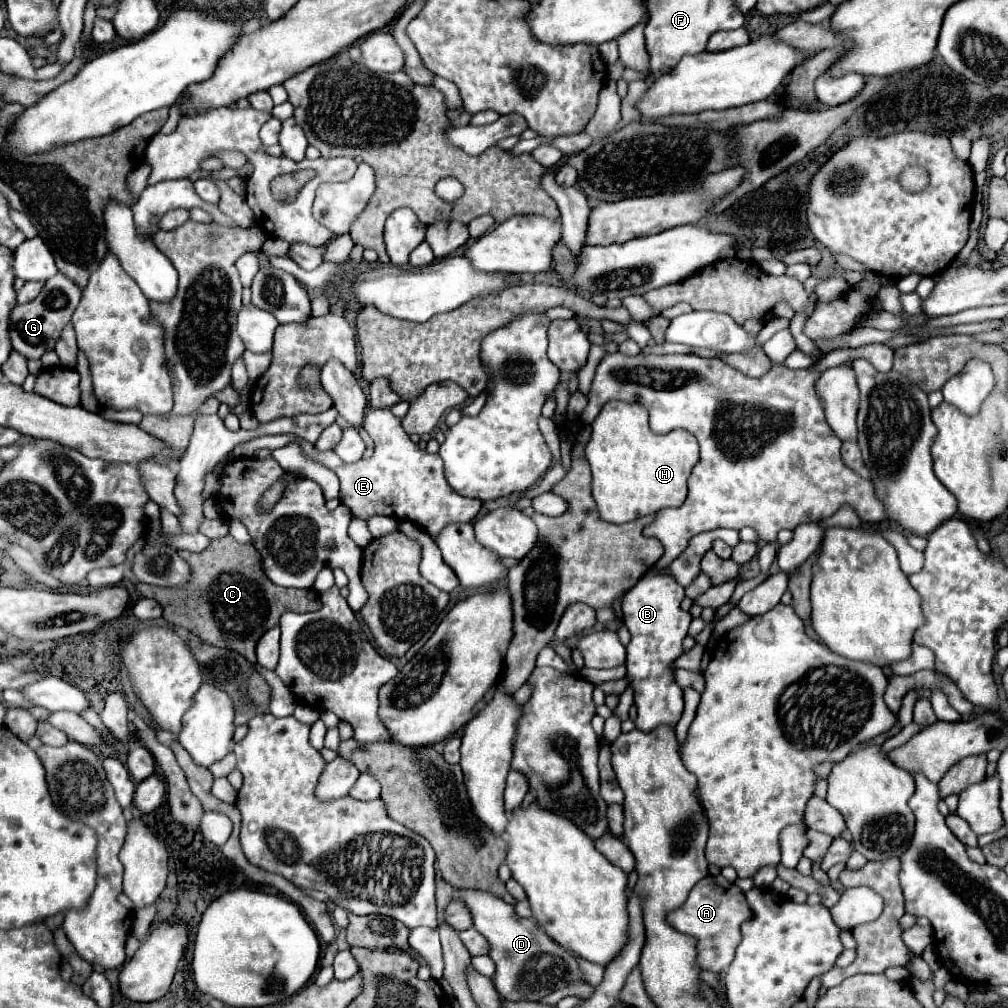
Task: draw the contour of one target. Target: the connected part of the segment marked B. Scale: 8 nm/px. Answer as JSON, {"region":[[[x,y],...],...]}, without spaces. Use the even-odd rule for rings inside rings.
{"region":[[[645,573],[637,585],[625,593],[623,597],[623,621],[631,633],[631,641],[627,645],[627,679],[629,687],[633,689],[633,701],[637,705],[637,729],[641,731],[651,731],[661,723],[667,725],[677,725],[681,711],[683,711],[683,689],[675,681],[675,669],[673,663],[683,655],[683,639],[687,637],[687,629],[691,623],[691,615],[683,611],[681,599],[685,597],[683,587],[669,575],[659,575],[659,573]]]}

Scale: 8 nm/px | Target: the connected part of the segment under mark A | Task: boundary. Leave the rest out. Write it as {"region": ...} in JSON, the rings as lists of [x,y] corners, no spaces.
{"region":[[[707,875],[695,883],[695,887],[689,891],[687,901],[679,909],[675,909],[667,915],[667,921],[677,931],[697,937],[697,941],[699,941],[697,951],[699,951],[701,969],[721,973],[733,961],[735,949],[741,941],[739,925],[743,921],[747,921],[749,917],[751,917],[751,911],[747,907],[743,891],[735,883],[727,881],[723,875],[717,875],[717,877]]]}

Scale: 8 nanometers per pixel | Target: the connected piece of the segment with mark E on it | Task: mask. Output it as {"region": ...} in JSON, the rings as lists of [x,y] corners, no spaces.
{"region":[[[369,411],[365,417],[365,429],[375,441],[375,453],[371,459],[361,459],[353,465],[343,463],[341,459],[335,459],[335,451],[317,451],[311,443],[303,441],[297,435],[267,435],[267,437],[257,437],[245,443],[239,443],[233,449],[233,455],[239,457],[251,457],[257,449],[267,447],[267,449],[277,449],[287,445],[289,441],[299,441],[301,449],[315,461],[323,463],[341,481],[341,503],[351,509],[351,515],[357,519],[371,519],[375,515],[385,515],[385,517],[395,517],[397,521],[411,521],[413,525],[419,525],[425,533],[431,537],[437,537],[443,527],[449,523],[471,523],[479,509],[481,501],[479,499],[467,499],[463,495],[457,495],[449,483],[445,481],[443,475],[443,459],[439,453],[427,453],[419,451],[419,445],[409,439],[405,429],[401,427],[399,419],[387,411]]]}

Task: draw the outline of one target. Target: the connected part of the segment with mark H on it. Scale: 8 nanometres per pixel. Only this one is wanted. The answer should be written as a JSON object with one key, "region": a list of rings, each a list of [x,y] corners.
{"region":[[[609,401],[603,405],[597,419],[591,423],[591,439],[585,447],[585,457],[593,473],[593,499],[597,503],[599,515],[609,523],[629,523],[663,507],[679,507],[687,497],[687,479],[693,465],[699,461],[699,443],[693,433],[685,429],[675,429],[665,435],[657,435],[649,429],[647,411],[639,403]]]}

